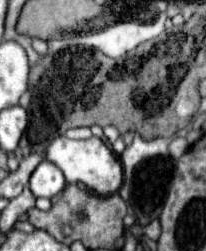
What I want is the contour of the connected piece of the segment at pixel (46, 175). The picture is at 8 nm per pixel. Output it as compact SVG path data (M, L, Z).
M43 160L31 174L29 186L37 198L53 198L65 188L65 178L55 164Z

